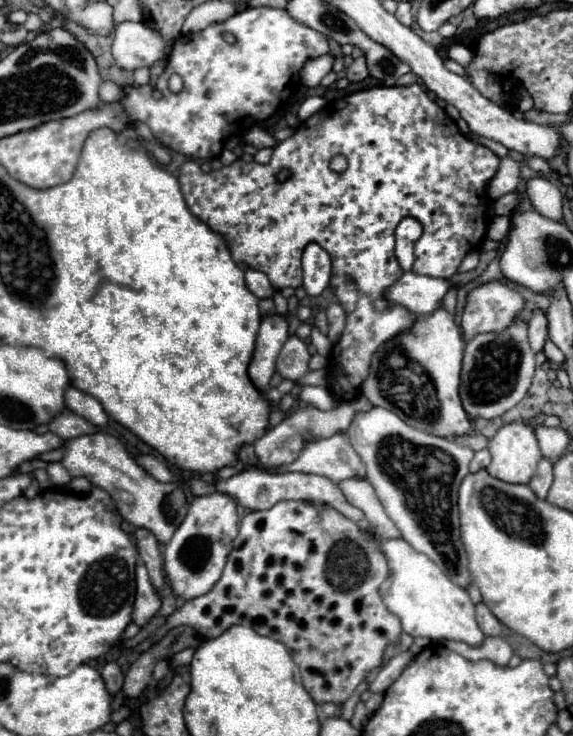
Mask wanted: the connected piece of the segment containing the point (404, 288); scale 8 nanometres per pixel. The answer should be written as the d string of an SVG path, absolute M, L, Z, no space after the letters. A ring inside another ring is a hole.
M406 271L394 285L384 291L384 297L392 305L400 305L416 315L426 315L442 305L442 297L452 285L446 279L418 275Z

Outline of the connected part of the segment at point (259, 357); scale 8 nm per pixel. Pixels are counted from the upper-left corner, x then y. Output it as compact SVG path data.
M270 315L262 319L256 337L256 349L248 365L248 377L260 393L268 391L268 383L274 375L276 357L286 339L288 339L288 323L282 315Z

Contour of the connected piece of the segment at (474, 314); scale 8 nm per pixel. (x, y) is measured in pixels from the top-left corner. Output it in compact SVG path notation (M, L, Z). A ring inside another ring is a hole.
M488 281L476 289L472 289L466 297L460 329L462 329L462 339L468 343L472 337L480 333L502 333L506 331L522 313L526 305L526 299L512 287L508 287L504 281Z

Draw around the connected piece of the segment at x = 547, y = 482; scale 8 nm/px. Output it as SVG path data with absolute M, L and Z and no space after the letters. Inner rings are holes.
M542 459L538 463L538 469L536 469L536 475L532 477L532 481L528 483L530 489L540 497L540 499L546 499L548 495L548 489L552 485L552 463L548 459Z

